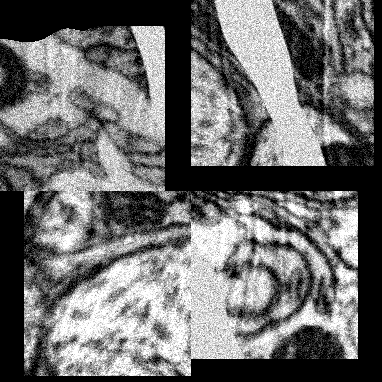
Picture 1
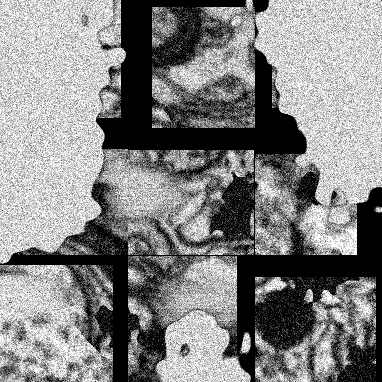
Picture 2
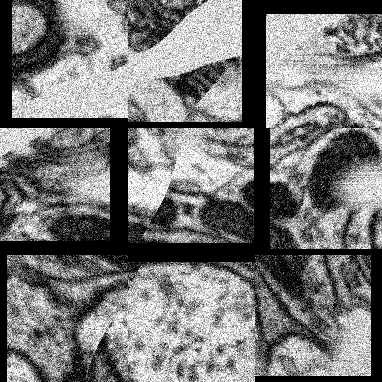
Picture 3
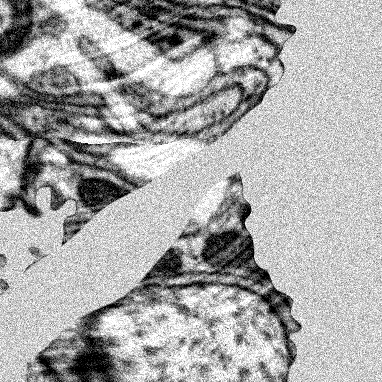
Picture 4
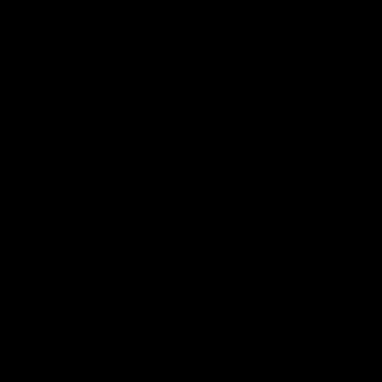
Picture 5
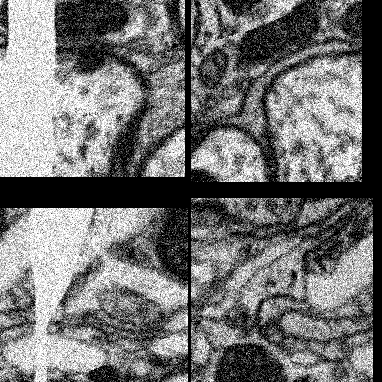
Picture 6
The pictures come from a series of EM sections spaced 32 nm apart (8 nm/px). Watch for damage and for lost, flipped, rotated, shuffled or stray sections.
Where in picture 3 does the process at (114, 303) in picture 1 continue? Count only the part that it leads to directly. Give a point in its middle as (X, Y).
(195, 341)

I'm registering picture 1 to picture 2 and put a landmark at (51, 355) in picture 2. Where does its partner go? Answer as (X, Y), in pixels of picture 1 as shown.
(164, 336)

